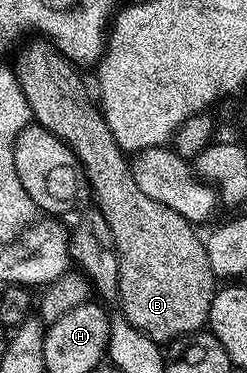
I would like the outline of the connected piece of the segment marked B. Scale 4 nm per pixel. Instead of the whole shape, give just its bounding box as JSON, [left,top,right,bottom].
[16,43,216,343]

